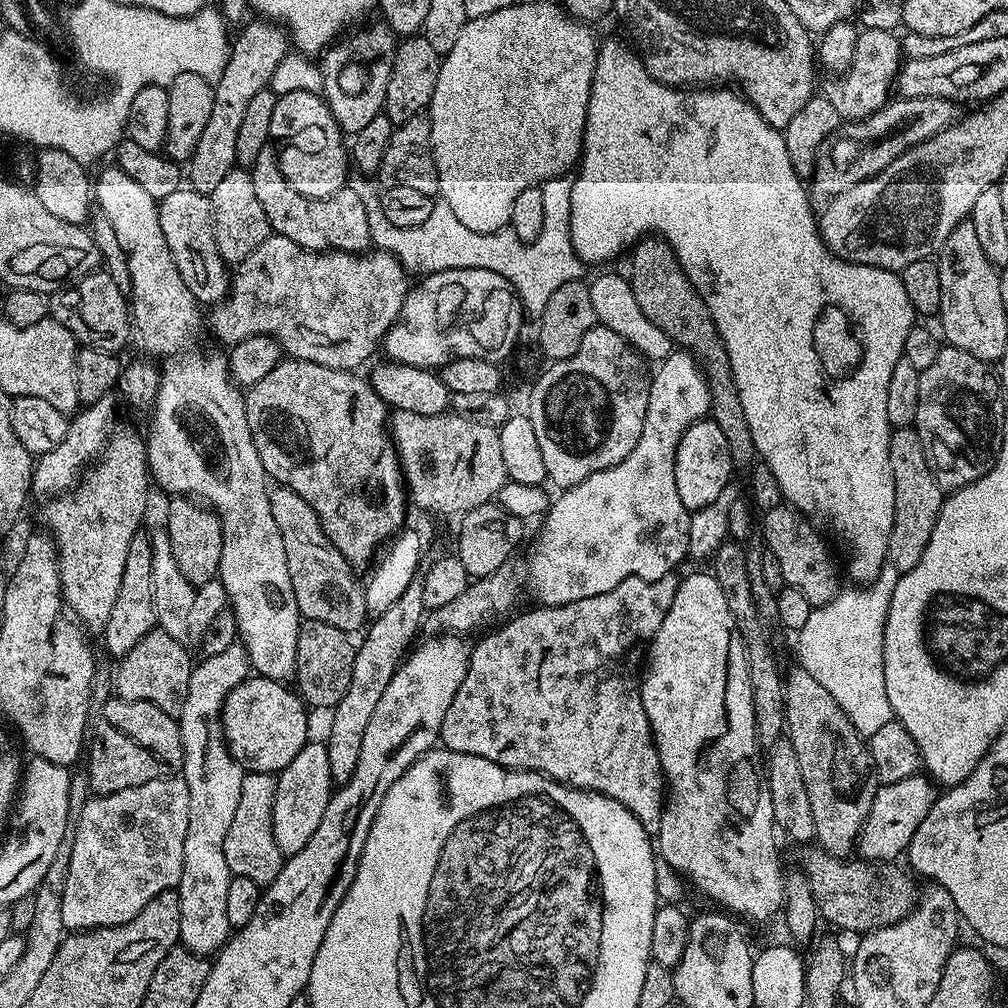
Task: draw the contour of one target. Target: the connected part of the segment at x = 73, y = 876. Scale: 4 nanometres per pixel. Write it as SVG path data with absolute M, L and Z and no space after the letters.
M161 774L152 781L130 786L118 793L93 795L74 820L70 866L62 890L62 922L65 929L74 933L87 932L89 928L122 926L130 922L130 918L134 918L134 914L138 914L150 898L179 889L189 822L190 790L183 778L176 774Z

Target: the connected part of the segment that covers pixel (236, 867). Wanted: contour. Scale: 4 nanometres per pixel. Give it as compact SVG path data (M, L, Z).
M245 772L242 778L242 795L238 797L238 810L230 830L226 834L224 853L226 866L233 876L250 878L250 882L267 886L278 878L286 857L278 850L274 842L272 815L274 814L274 794L276 793L276 776L271 772Z

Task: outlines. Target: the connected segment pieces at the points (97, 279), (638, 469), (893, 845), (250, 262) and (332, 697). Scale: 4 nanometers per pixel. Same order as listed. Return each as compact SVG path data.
M103 270L90 273L82 279L61 287L50 296L52 302L51 319L57 320L75 338L77 345L97 348L103 352L123 353L130 336L130 304L126 294L118 290L114 278Z
M674 350L655 365L650 376L646 422L642 422L642 438L638 438L634 450L630 450L622 463L590 474L590 478L578 486L563 489L542 517L540 537L526 559L526 584L536 595L537 605L562 606L566 602L578 602L578 598L606 594L631 576L637 580L657 580L677 571L675 568L689 555L691 515L688 508L682 506L682 498L678 498L674 462L682 434L686 434L694 422L709 415L709 406L710 390L704 371L689 352Z
M927 775L907 776L893 784L881 783L874 794L870 814L860 831L858 852L865 860L873 862L892 862L896 855L907 853L914 830L922 826L922 818L930 814L930 806L935 802L938 788Z
M275 234L266 238L266 242L262 242L262 246L258 246L258 250L254 250L254 254L250 254L250 258L246 258L239 264L240 272L231 277L228 295L221 299L220 303L211 309L212 320L210 316L210 328L212 324L212 332L221 340L225 346L231 346L242 342L251 336L270 336L274 340L279 340L280 347L293 360L305 360L306 362L318 362L322 366L330 366L331 368L346 368L349 370L359 369L359 364L363 360L368 360L372 356L372 351L381 347L384 335L390 330L390 326L398 318L398 314L402 310L402 302L408 296L410 287L409 273L404 271L404 267L398 262L398 258L394 258L388 252L379 250L369 250L363 254L354 252L307 252L302 246L298 246L294 242L290 242L290 238L285 236L277 236Z
M304 620L298 630L298 654L296 655L296 675L294 688L301 700L309 709L325 708L331 710L338 702L342 702L342 694L346 694L350 686L350 674L354 674L354 658L357 645L352 644L353 637L347 632L338 630L338 626L330 626L330 622Z

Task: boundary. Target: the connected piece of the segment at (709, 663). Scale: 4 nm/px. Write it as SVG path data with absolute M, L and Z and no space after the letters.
M704 570L704 572L692 572L688 577L683 577L680 580L678 590L674 594L674 602L670 606L670 610L666 614L666 618L662 618L662 626L658 626L658 630L654 634L654 638L647 645L646 648L646 663L642 668L642 675L640 678L640 693L642 694L642 706L648 715L648 721L652 727L652 740L656 744L658 750L658 758L660 759L660 770L664 774L666 781L666 799L664 801L664 813L662 814L662 822L660 823L660 830L658 833L658 852L666 862L670 864L675 872L679 872L684 877L689 885L692 884L696 888L701 888L706 895L712 900L717 900L721 909L727 910L729 913L735 914L737 917L749 916L752 920L768 920L772 915L779 913L784 906L784 886L786 883L785 873L780 873L780 852L776 849L776 840L772 837L774 833L774 821L772 818L772 803L770 802L770 794L766 790L762 790L762 785L766 780L766 772L762 767L762 749L760 740L756 737L756 727L754 726L754 694L750 690L750 670L746 662L746 650L742 646L742 638L738 634L738 626L734 626L734 614L730 614L730 606L726 594L722 594L722 586L718 586L716 577L712 575L711 571Z

